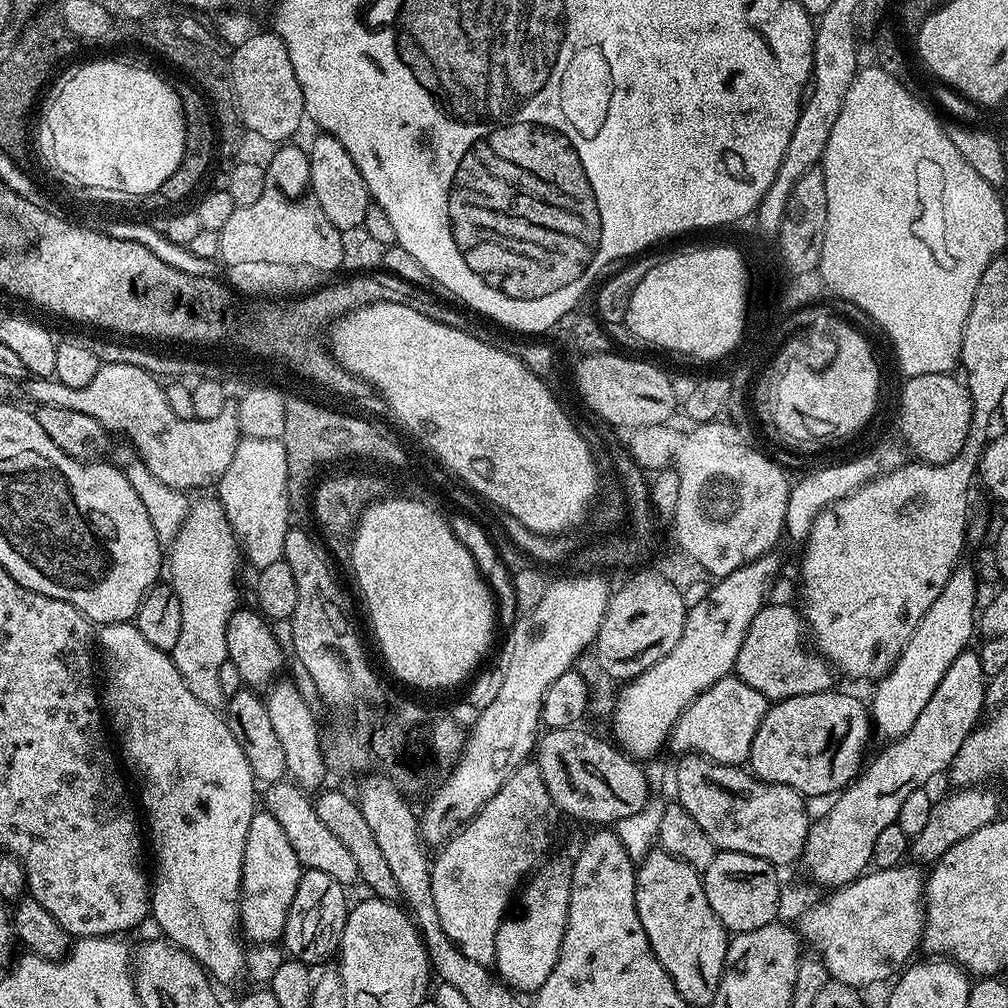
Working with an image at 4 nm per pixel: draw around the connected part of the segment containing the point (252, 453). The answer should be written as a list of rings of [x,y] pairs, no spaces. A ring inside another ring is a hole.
[[[243,437],[235,448],[234,459],[216,485],[217,499],[223,506],[245,559],[262,569],[283,559],[285,536],[292,516],[289,506],[289,466],[286,452],[276,439]]]

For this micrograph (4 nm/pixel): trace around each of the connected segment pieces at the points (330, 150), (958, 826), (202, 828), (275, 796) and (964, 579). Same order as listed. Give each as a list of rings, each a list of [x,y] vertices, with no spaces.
[[[320,134],[317,137],[312,148],[307,149],[314,198],[318,198],[318,206],[322,206],[322,214],[330,218],[333,226],[341,230],[359,229],[366,218],[366,210],[370,207],[366,182],[362,174],[358,174],[358,166],[354,166],[354,158],[350,158],[346,146],[342,146],[338,138],[327,134]]]
[[[960,786],[952,790],[956,792],[949,796],[941,800],[939,797],[930,810],[930,822],[926,822],[926,827],[917,836],[911,837],[911,859],[931,866],[942,854],[946,854],[946,850],[950,850],[950,846],[954,846],[954,842],[962,842],[962,838],[970,838],[974,830],[982,830],[982,826],[993,824],[1001,815],[1000,796],[990,789],[988,786]]]
[[[129,622],[126,624],[106,624],[103,625],[99,629],[98,632],[98,652],[104,655],[104,680],[102,676],[102,708],[103,711],[106,713],[106,720],[107,723],[110,725],[111,731],[115,733],[117,732],[120,735],[120,748],[119,751],[122,753],[122,760],[125,765],[126,763],[129,764],[130,767],[136,771],[136,776],[140,779],[140,800],[138,796],[138,804],[139,807],[142,809],[142,816],[143,819],[146,821],[146,836],[152,839],[152,848],[150,844],[150,856],[156,859],[156,876],[155,872],[154,875],[151,877],[150,880],[150,916],[151,919],[154,921],[156,919],[156,924],[158,927],[161,928],[163,939],[169,940],[172,944],[177,944],[179,948],[182,950],[186,950],[196,959],[196,961],[202,965],[204,971],[208,973],[209,977],[217,985],[220,984],[232,984],[235,982],[239,976],[243,977],[246,972],[246,944],[245,941],[242,939],[242,917],[240,915],[240,903],[242,900],[242,885],[244,883],[244,851],[246,850],[246,834],[250,830],[250,818],[256,811],[258,811],[258,781],[255,776],[253,776],[252,771],[250,770],[250,762],[246,762],[246,754],[242,754],[242,746],[238,746],[238,738],[234,738],[234,734],[230,734],[230,726],[228,725],[227,719],[223,715],[220,716],[218,713],[215,712],[214,709],[211,708],[209,701],[207,699],[201,698],[199,696],[195,696],[194,694],[190,694],[190,686],[186,686],[186,682],[182,678],[182,674],[178,674],[178,670],[176,669],[176,663],[172,661],[171,655],[167,652],[163,652],[162,650],[158,650],[158,646],[150,646],[150,642],[146,642],[146,638],[142,638],[142,634],[138,629],[136,629],[135,623]]]
[[[291,782],[267,785],[262,792],[262,808],[278,821],[286,838],[290,838],[290,846],[294,846],[294,854],[298,854],[301,869],[322,870],[322,874],[330,874],[330,878],[345,886],[357,883],[354,854],[350,854],[350,850],[346,850],[338,837],[320,821],[305,789]]]
[[[964,567],[954,569],[942,594],[938,594],[930,610],[922,614],[914,634],[910,634],[910,642],[906,642],[891,672],[875,681],[876,693],[872,696],[872,704],[870,700],[870,719],[875,735],[880,735],[884,742],[897,740],[906,734],[906,730],[910,730],[910,726],[914,726],[914,718],[922,714],[926,702],[930,702],[930,694],[938,690],[938,682],[942,682],[946,670],[950,670],[950,662],[954,662],[954,658],[958,658],[958,654],[971,645],[968,643],[972,640],[972,632],[974,636],[978,628],[978,577],[971,567]]]

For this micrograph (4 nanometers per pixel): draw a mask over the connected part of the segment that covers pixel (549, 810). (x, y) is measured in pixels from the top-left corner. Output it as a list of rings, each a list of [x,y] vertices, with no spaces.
[[[525,762],[521,764],[519,770],[510,778],[506,778],[506,782],[498,790],[498,794],[494,794],[494,798],[490,798],[490,802],[486,802],[486,806],[482,806],[482,810],[478,810],[478,814],[474,814],[451,838],[446,841],[439,849],[440,852],[435,854],[431,861],[432,865],[432,893],[434,894],[434,906],[438,910],[438,922],[442,922],[442,930],[446,930],[446,934],[450,938],[450,942],[454,942],[458,946],[458,950],[467,960],[473,960],[479,964],[491,965],[496,958],[496,935],[500,929],[500,924],[509,915],[508,903],[513,903],[514,897],[517,895],[518,889],[523,885],[524,881],[536,871],[538,865],[545,859],[546,854],[552,848],[552,835],[556,832],[556,818],[558,811],[555,802],[551,800],[550,791],[546,788],[546,782],[543,781],[543,774],[540,772],[540,765],[536,762]]]

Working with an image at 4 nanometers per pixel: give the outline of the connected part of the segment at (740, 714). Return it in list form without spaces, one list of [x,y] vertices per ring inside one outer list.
[[[733,674],[724,676],[714,686],[710,686],[678,718],[678,722],[672,728],[670,737],[671,747],[677,748],[680,754],[699,754],[708,757],[709,760],[719,764],[739,764],[743,765],[750,754],[750,746],[754,742],[754,734],[758,734],[758,726],[762,718],[768,712],[770,701],[765,696],[758,694],[746,682],[742,682],[739,676]]]

